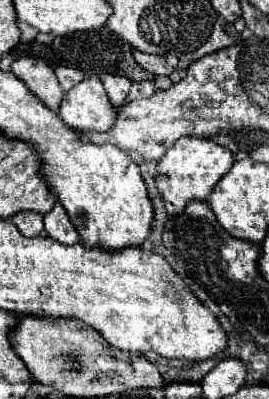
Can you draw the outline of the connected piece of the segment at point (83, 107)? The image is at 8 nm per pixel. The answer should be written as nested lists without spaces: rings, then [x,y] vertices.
[[[90,76],[66,92],[58,116],[82,132],[106,132],[114,126],[116,108],[110,104],[98,76]]]

